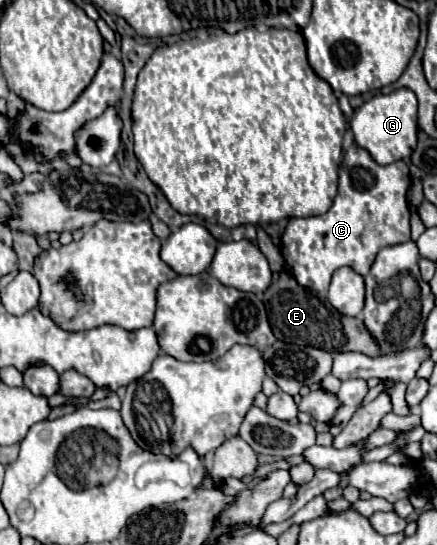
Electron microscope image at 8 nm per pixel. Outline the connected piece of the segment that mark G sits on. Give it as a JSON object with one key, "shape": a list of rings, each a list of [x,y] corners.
{"shape":[[[396,89],[388,95],[374,95],[362,107],[356,109],[350,129],[354,133],[354,141],[358,147],[366,149],[378,165],[390,165],[400,159],[408,159],[412,149],[416,147],[416,95],[410,89]]]}

